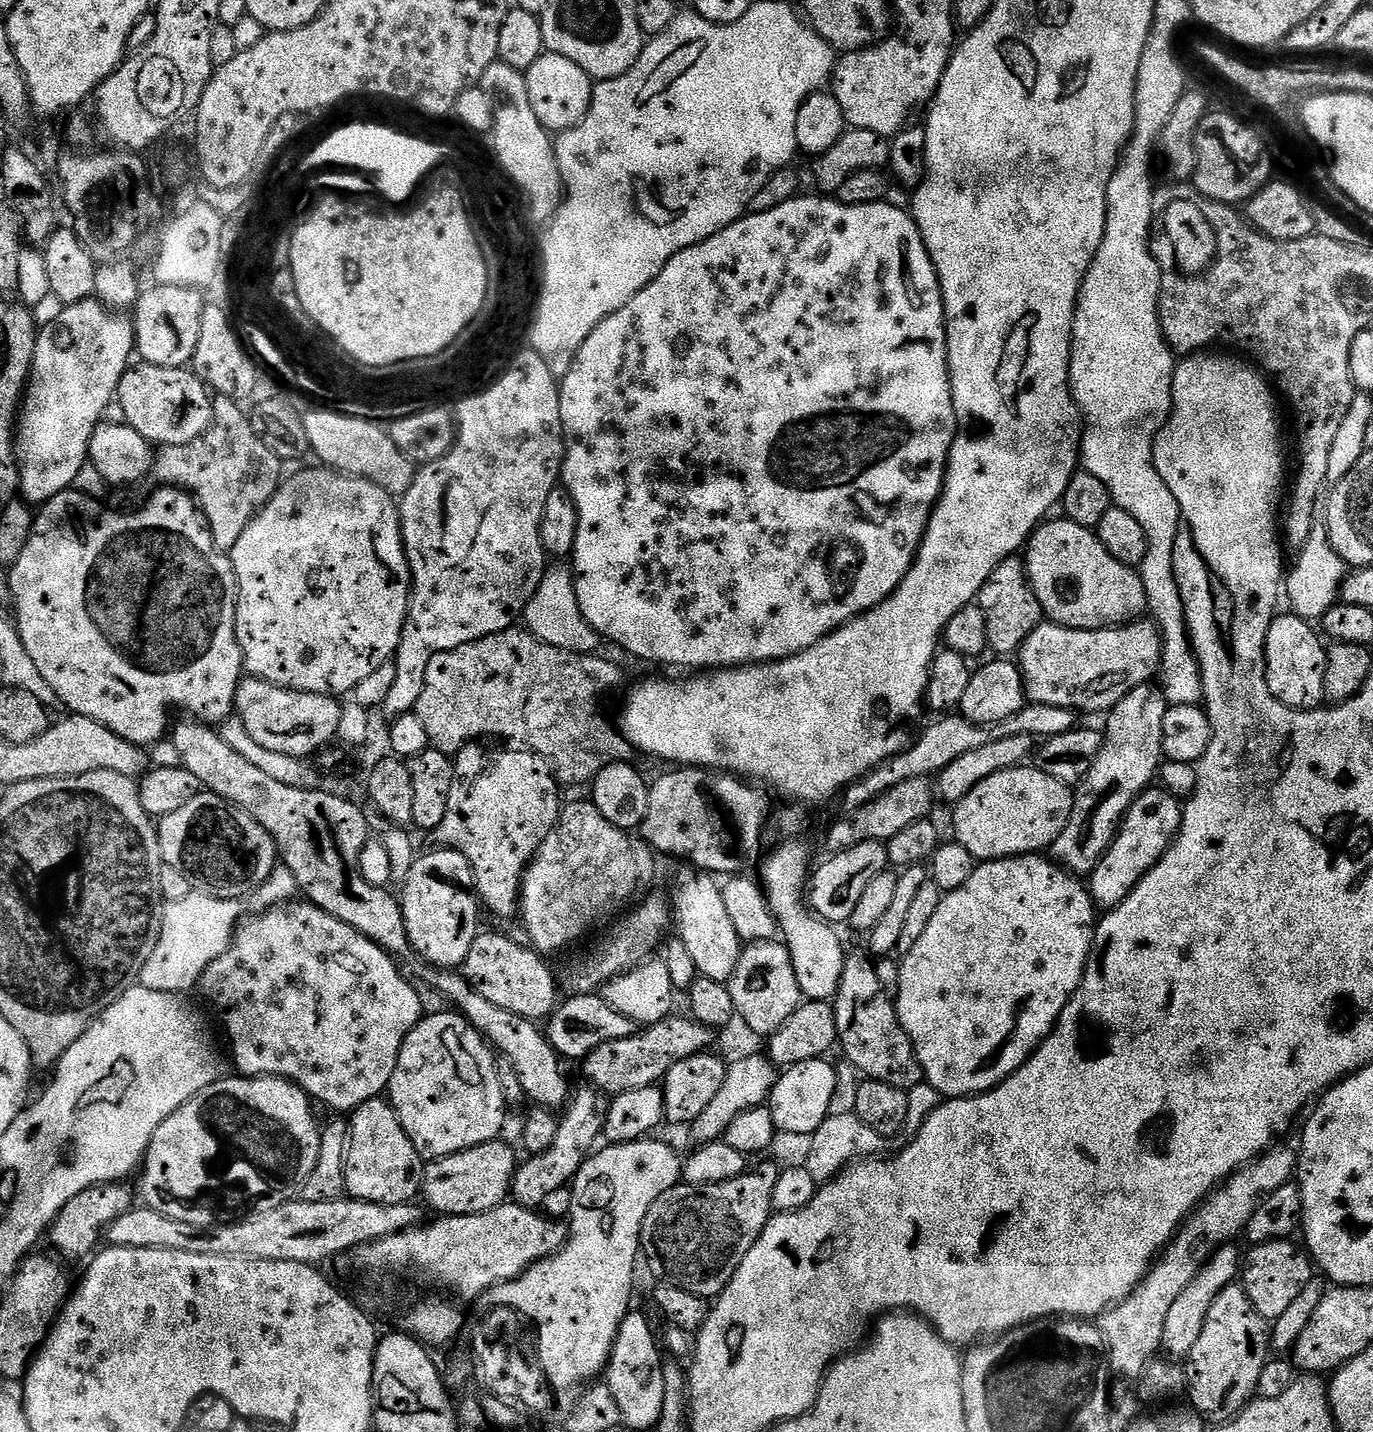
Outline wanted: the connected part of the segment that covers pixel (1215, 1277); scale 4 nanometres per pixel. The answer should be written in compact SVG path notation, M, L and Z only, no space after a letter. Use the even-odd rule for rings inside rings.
M1235 1243L1223 1244L1214 1255L1209 1258L1198 1270L1194 1282L1178 1294L1178 1299L1174 1301L1174 1307L1168 1311L1166 1317L1166 1330L1162 1330L1161 1349L1169 1357L1187 1358L1194 1350L1199 1336L1202 1334L1202 1326L1206 1326L1206 1314L1210 1314L1210 1306L1214 1306L1214 1298L1226 1290L1226 1286L1237 1283L1242 1272L1242 1252L1236 1249Z

